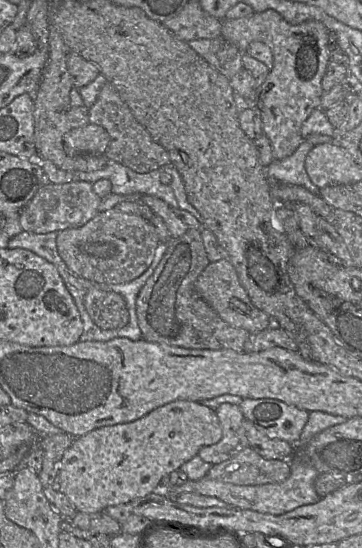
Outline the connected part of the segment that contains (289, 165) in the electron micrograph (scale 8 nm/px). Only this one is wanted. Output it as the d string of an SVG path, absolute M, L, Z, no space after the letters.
M303 141L293 154L282 159L273 160L266 167L266 175L271 182L280 182L299 185L306 188L314 195L319 195L320 188L315 186L305 169L305 159L314 146Z

